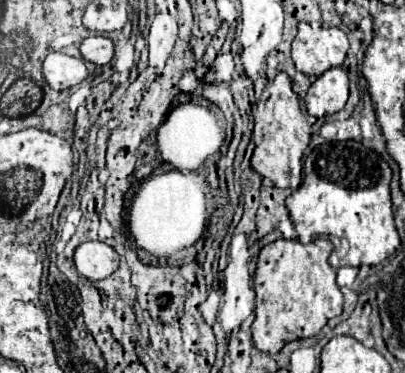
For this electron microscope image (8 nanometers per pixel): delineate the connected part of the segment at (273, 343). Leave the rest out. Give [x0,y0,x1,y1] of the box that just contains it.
[251,238,343,354]

